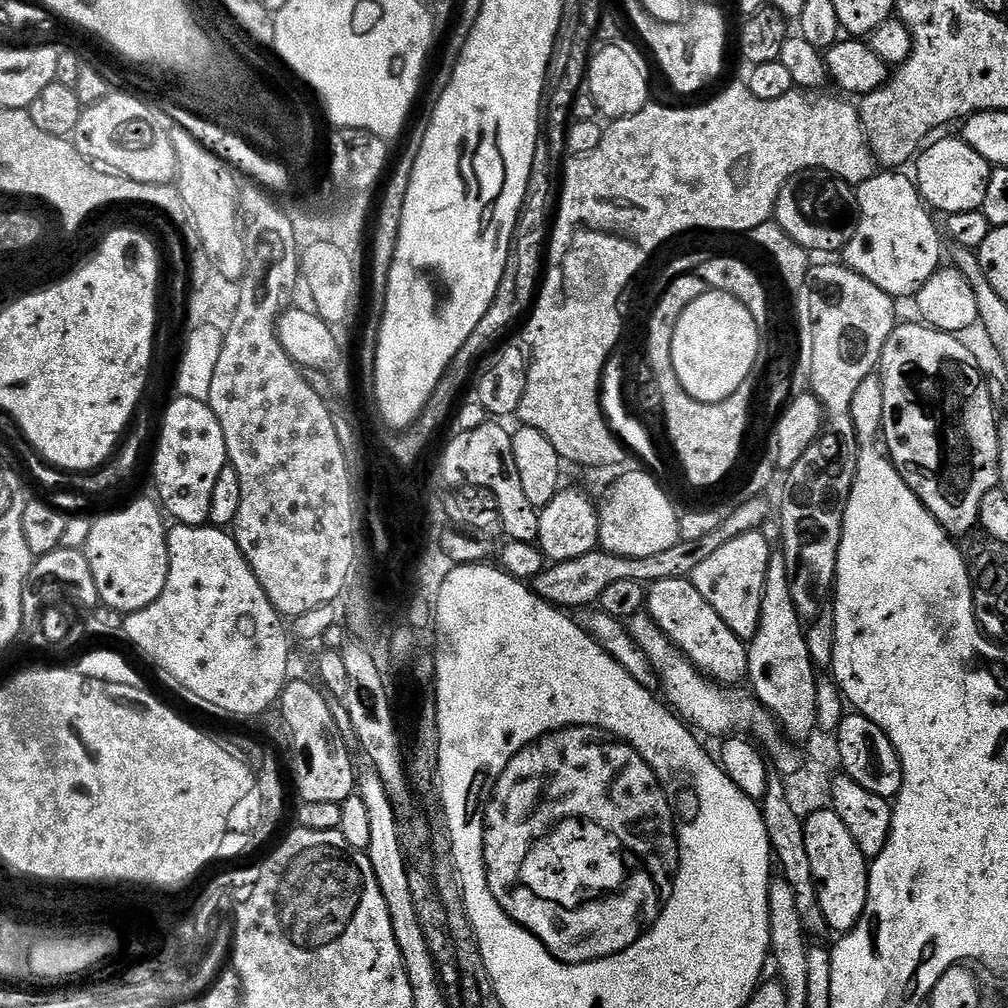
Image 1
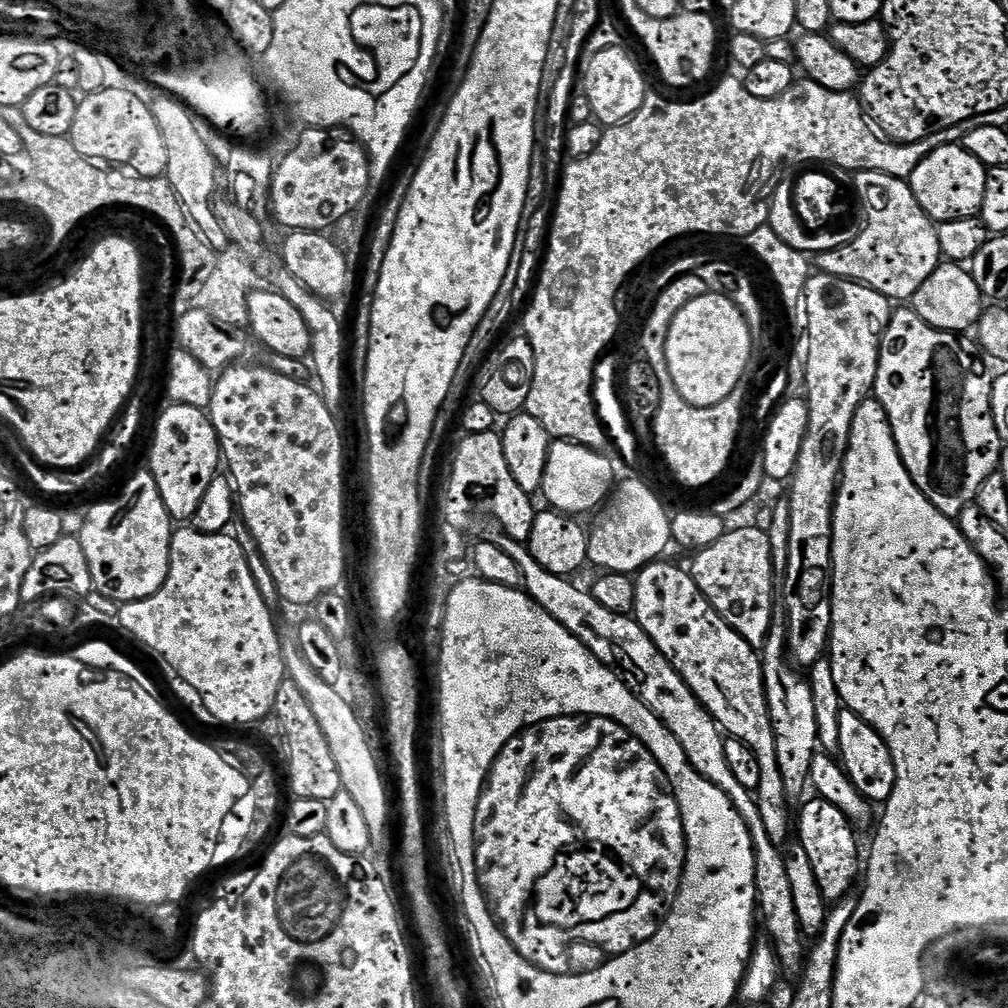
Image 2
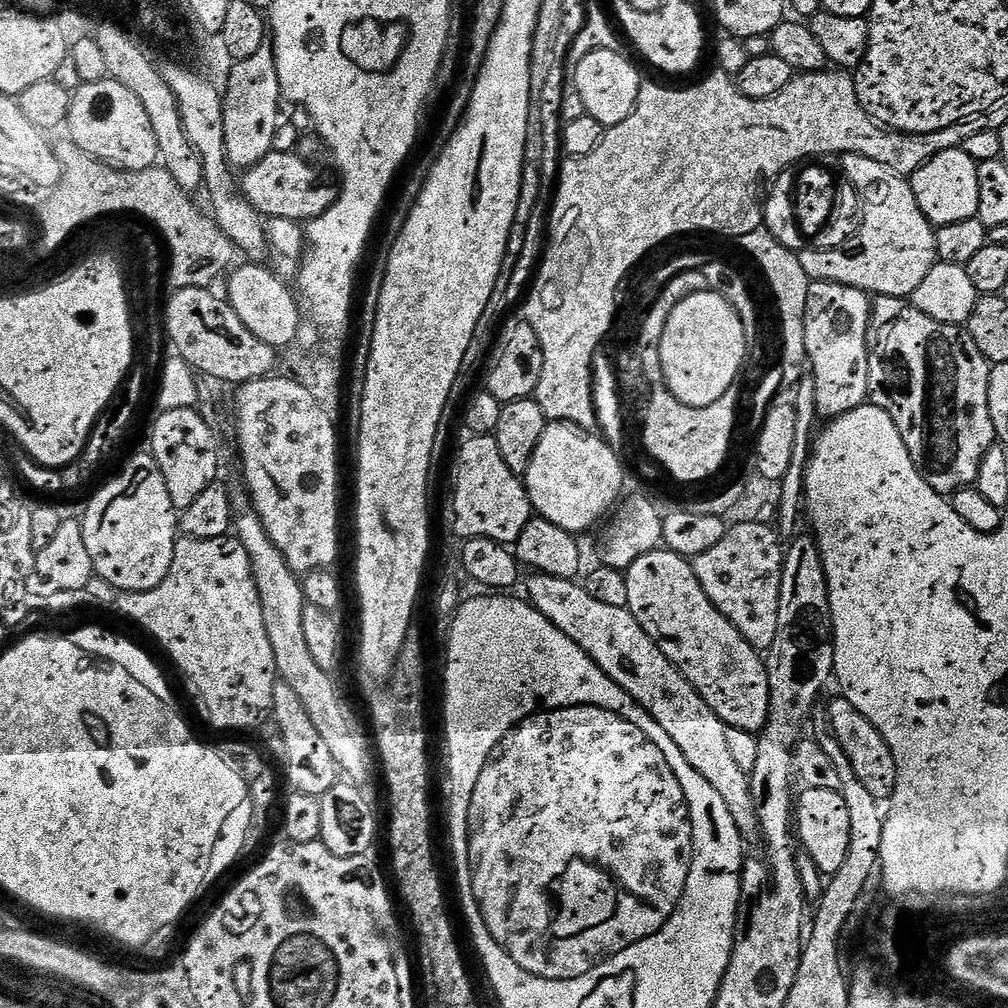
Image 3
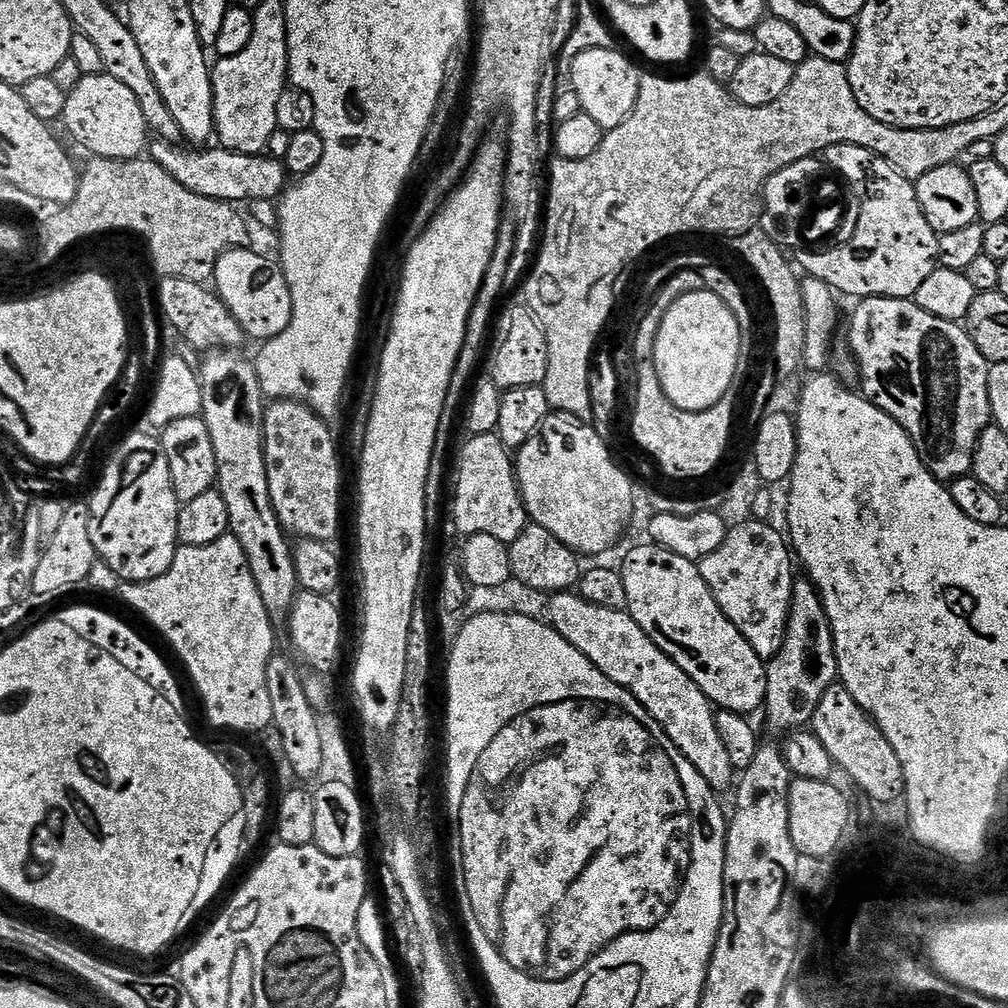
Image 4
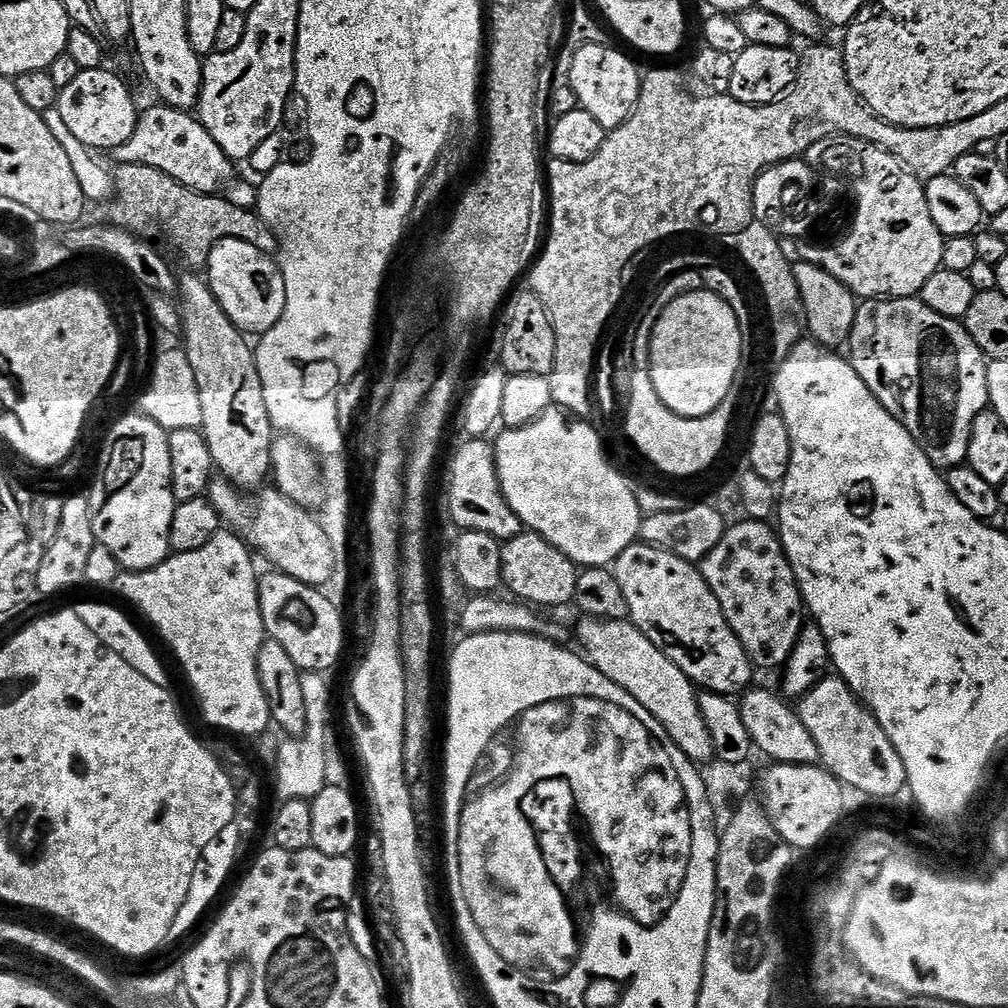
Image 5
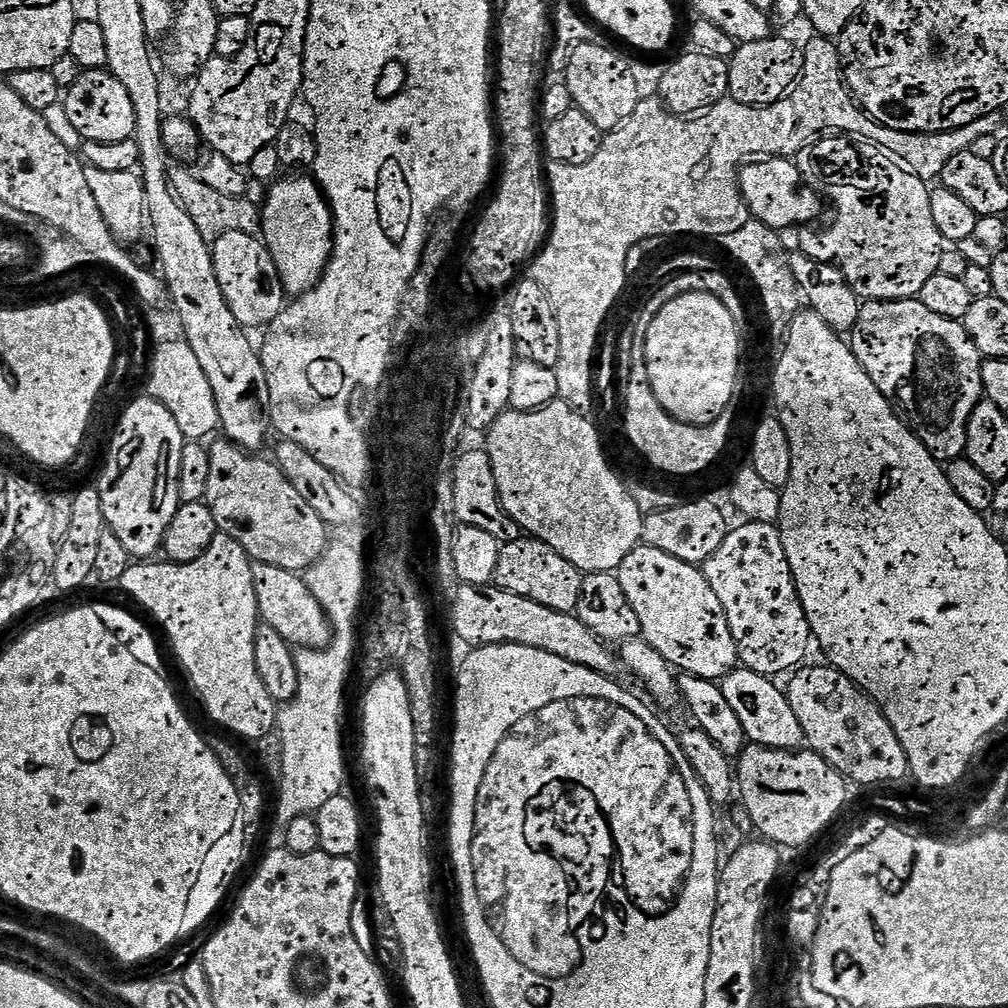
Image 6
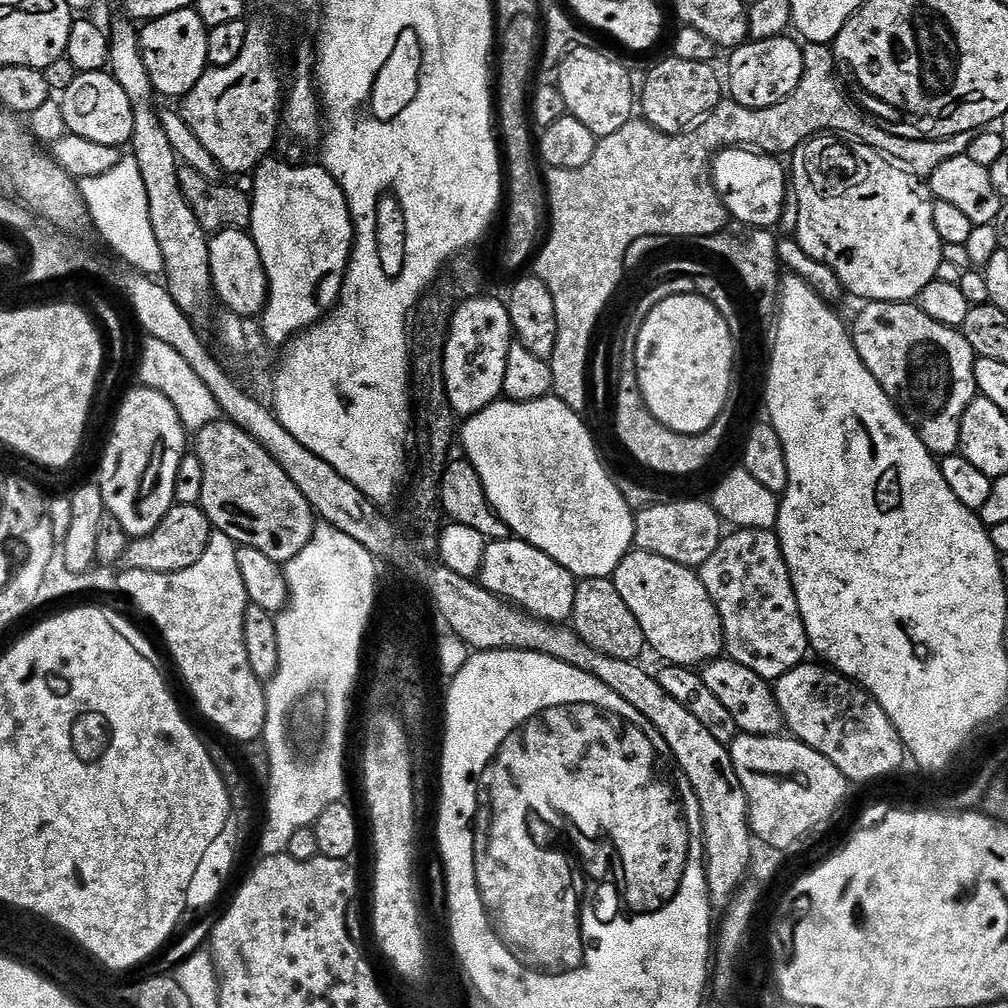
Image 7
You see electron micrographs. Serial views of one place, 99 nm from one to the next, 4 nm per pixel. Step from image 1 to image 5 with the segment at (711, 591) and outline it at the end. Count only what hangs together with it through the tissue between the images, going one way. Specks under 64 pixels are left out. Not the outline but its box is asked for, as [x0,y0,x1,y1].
[698,518,806,669]

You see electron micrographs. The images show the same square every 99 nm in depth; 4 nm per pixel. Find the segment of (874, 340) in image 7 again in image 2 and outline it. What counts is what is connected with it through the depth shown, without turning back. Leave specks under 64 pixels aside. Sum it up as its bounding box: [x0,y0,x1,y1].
[874,307,1002,518]

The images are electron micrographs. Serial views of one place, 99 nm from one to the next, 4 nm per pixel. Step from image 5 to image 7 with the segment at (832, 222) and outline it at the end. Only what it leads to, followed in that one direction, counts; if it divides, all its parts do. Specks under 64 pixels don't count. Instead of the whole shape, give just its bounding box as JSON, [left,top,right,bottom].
[712,148,790,229]

